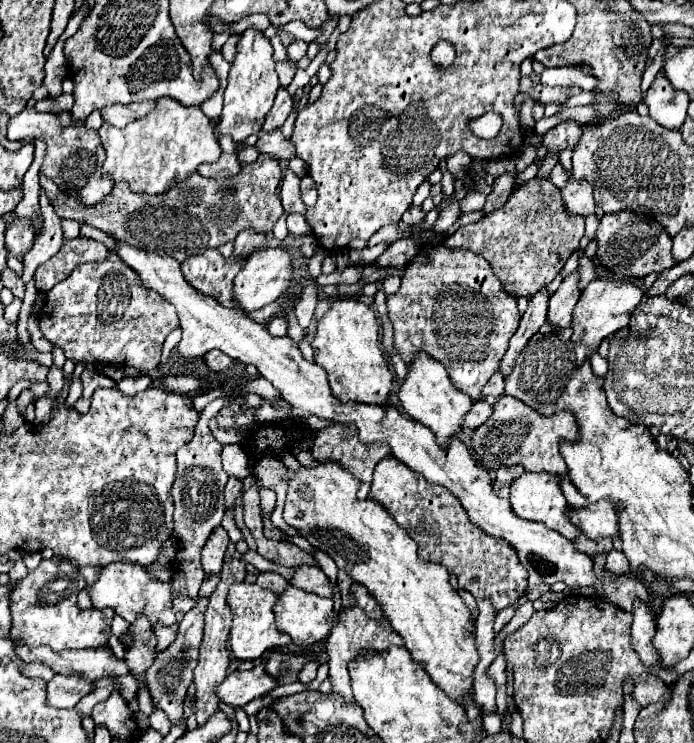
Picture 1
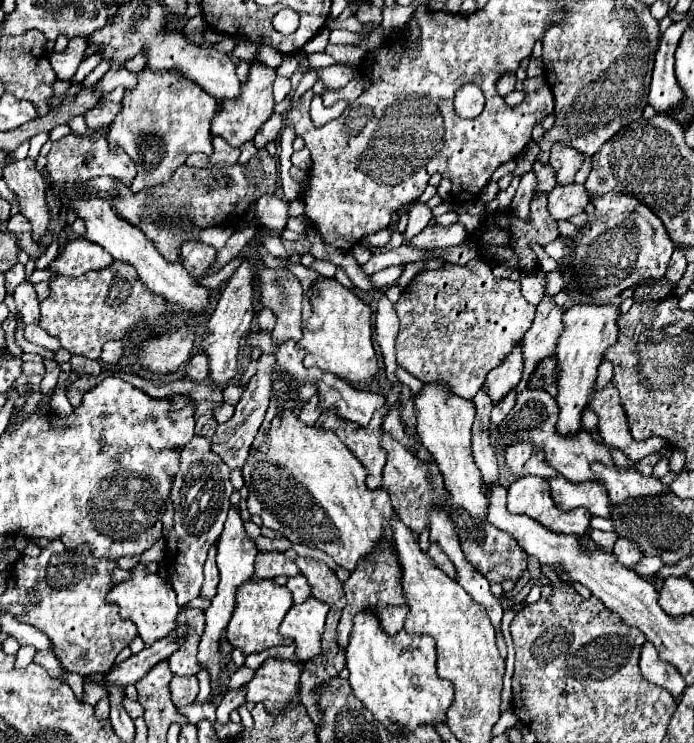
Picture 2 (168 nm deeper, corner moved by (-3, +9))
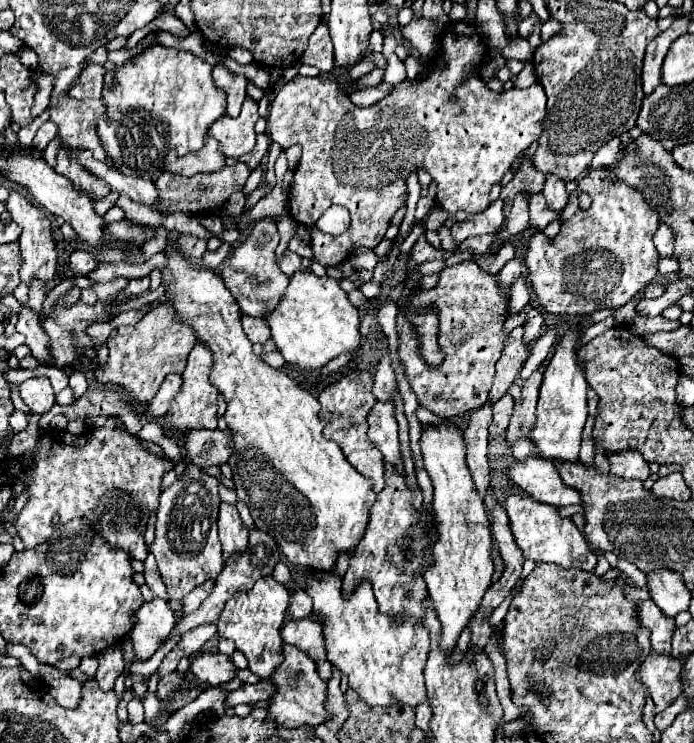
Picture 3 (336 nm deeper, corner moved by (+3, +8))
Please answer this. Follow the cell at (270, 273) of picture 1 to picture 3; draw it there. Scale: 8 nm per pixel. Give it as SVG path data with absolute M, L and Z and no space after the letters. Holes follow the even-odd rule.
M197 340L189 354L187 368L183 372L183 390L181 390L181 394L177 394L177 398L173 400L173 404L165 416L167 426L173 428L175 434L183 434L187 428L209 428L209 430L217 428L217 394L219 394L219 390L209 380L211 370L213 370L213 352L209 352L205 342Z

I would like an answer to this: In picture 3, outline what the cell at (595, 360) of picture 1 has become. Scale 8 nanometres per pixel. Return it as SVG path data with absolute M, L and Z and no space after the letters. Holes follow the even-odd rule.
M637 450L609 452L607 458L609 458L609 466L615 476L637 478L637 480L647 480L647 476L649 476L649 466L643 460L641 452L637 452Z

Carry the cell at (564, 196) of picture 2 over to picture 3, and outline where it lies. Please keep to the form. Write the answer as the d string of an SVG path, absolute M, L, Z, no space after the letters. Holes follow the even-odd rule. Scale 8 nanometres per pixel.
M541 192L531 194L531 198L529 198L529 210L531 210L529 224L535 226L535 228L539 228L539 230L543 230L549 222L561 218L561 212L557 212L557 210L553 210L553 208L547 206L547 202L545 202L545 198L543 198Z

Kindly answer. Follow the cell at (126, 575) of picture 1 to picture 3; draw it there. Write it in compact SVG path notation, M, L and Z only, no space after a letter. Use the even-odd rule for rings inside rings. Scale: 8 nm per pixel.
M155 596L151 602L141 604L141 608L135 612L135 618L137 622L131 630L135 660L147 660L173 630L173 610L169 608L167 600Z

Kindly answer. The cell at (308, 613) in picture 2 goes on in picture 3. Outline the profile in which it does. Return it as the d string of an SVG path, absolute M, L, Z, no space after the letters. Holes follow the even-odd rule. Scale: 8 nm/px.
M313 616L301 618L301 620L291 620L285 622L281 628L281 638L285 644L297 646L299 650L303 650L315 664L317 664L317 672L323 680L329 680L331 676L331 664L327 660L327 652L325 652L325 636L323 636L323 628L319 624L319 620L315 620Z

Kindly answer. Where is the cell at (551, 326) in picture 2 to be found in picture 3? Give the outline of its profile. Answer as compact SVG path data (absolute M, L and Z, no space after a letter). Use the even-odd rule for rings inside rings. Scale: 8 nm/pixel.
M517 326L509 334L509 344L505 344L503 356L497 362L497 376L489 392L489 402L497 402L509 390L509 386L519 376L523 362L529 358L529 352L531 352L531 344L523 342L523 326Z

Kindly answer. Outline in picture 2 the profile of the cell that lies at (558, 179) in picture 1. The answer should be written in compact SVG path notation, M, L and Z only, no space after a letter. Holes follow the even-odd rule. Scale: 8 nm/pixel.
M535 163L533 165L533 173L537 177L537 187L533 189L533 197L539 193L549 193L555 187L555 173L551 171L551 165L543 165L543 163Z

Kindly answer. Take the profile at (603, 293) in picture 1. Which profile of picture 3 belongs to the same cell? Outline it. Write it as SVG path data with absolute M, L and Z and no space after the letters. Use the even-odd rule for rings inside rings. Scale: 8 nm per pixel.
M569 328L567 334L553 348L553 358L547 362L537 402L537 424L531 432L531 440L537 444L537 452L547 460L577 460L581 448L581 432L587 420L587 380L585 364L579 360L583 328Z

